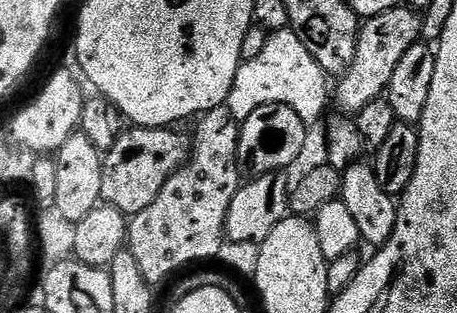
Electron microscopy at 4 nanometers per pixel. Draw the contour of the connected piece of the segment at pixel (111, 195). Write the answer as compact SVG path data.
M129 127L129 130L118 132L115 143L110 149L104 150L101 162L101 201L112 209L118 209L120 213L132 215L143 211L143 207L150 205L155 195L167 183L180 165L185 164L186 158L191 152L191 141L188 136L184 137L173 127L164 129L143 129L140 127Z

